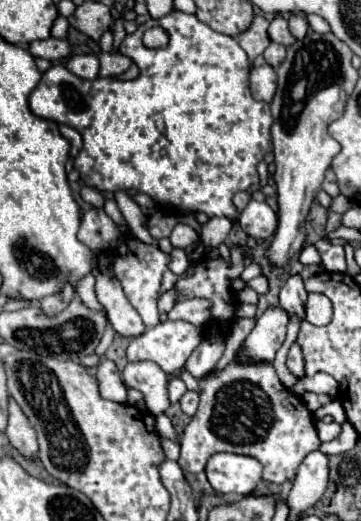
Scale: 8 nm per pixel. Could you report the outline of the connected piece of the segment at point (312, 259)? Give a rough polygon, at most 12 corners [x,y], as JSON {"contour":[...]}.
{"contour":[[304,245],[300,251],[300,263],[320,263],[320,255],[314,245]]}

